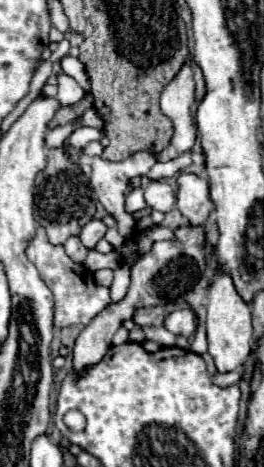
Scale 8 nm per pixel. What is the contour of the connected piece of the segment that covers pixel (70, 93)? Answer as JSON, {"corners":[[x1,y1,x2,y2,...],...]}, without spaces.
{"corners":[[60,72,58,74,58,94,56,94,56,100,62,106,72,106,72,104,80,102,82,98,84,98,84,90,80,88,80,84,72,76]]}

